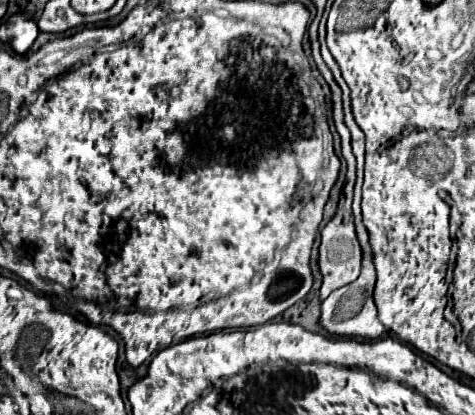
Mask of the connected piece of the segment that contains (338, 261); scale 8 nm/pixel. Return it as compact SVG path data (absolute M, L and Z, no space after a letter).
M309 32L309 42L311 42L311 48L313 48L313 60L317 64L317 70L321 72L321 76L325 78L325 82L329 84L331 88L331 116L333 116L333 122L335 122L335 128L341 136L341 154L347 162L347 180L345 180L345 186L343 186L343 196L339 200L339 208L337 208L337 214L335 218L321 230L321 244L319 244L319 258L317 258L317 264L319 264L319 270L321 270L321 276L323 276L323 282L321 282L321 292L319 292L319 298L325 300L333 290L337 288L343 288L347 284L351 284L353 280L357 280L359 276L359 270L361 270L361 246L357 242L357 236L355 236L355 226L353 226L353 214L351 214L351 200L353 200L353 186L355 186L355 156L351 152L351 136L349 136L349 130L343 126L343 110L341 110L341 90L339 86L335 84L329 68L325 66L325 62L321 60L321 54L319 54L319 42L317 42L317 32Z

